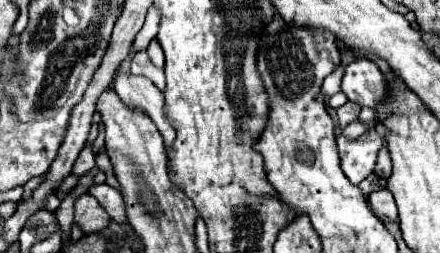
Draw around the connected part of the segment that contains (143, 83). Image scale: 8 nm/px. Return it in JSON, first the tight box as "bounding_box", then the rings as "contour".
{"bounding_box":[113,74,175,148],"contour":[[[117,74],[113,80],[113,90],[123,100],[123,104],[145,112],[161,132],[165,146],[171,148],[175,142],[175,130],[165,116],[163,92],[149,78],[133,74]]]}

